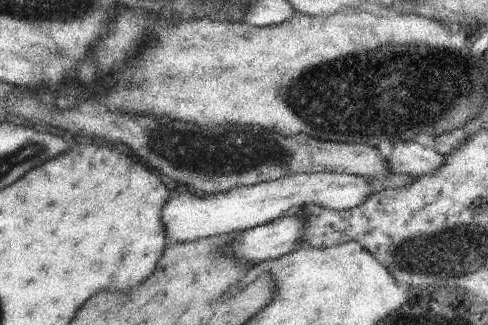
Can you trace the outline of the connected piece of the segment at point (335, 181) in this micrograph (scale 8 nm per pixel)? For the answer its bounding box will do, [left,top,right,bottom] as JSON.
[162,172,378,242]

